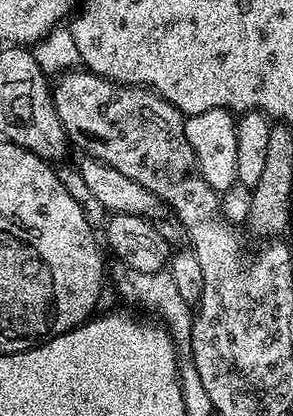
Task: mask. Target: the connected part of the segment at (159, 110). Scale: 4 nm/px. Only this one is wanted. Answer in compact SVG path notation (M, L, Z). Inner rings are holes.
M73 69L63 72L53 86L53 98L58 117L61 119L69 140L73 144L86 145L85 152L145 187L160 187L160 181L182 179L180 175L191 170L196 163L196 154L186 140L185 115L174 105L148 88L116 83L96 75L87 69Z

